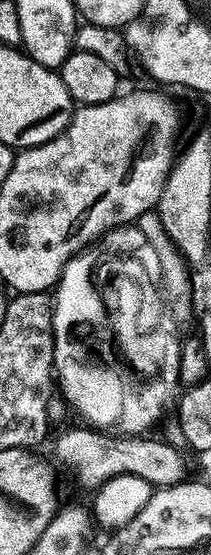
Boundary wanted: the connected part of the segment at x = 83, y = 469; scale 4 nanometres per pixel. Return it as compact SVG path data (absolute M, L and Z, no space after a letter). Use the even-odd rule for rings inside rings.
M92 428L83 429L85 430L65 430L62 434L52 435L52 461L62 471L70 470L74 480L88 492L96 491L107 480L124 474L139 476L155 488L174 486L186 481L188 474L185 473L189 466L171 443L159 442L154 436L114 436Z

